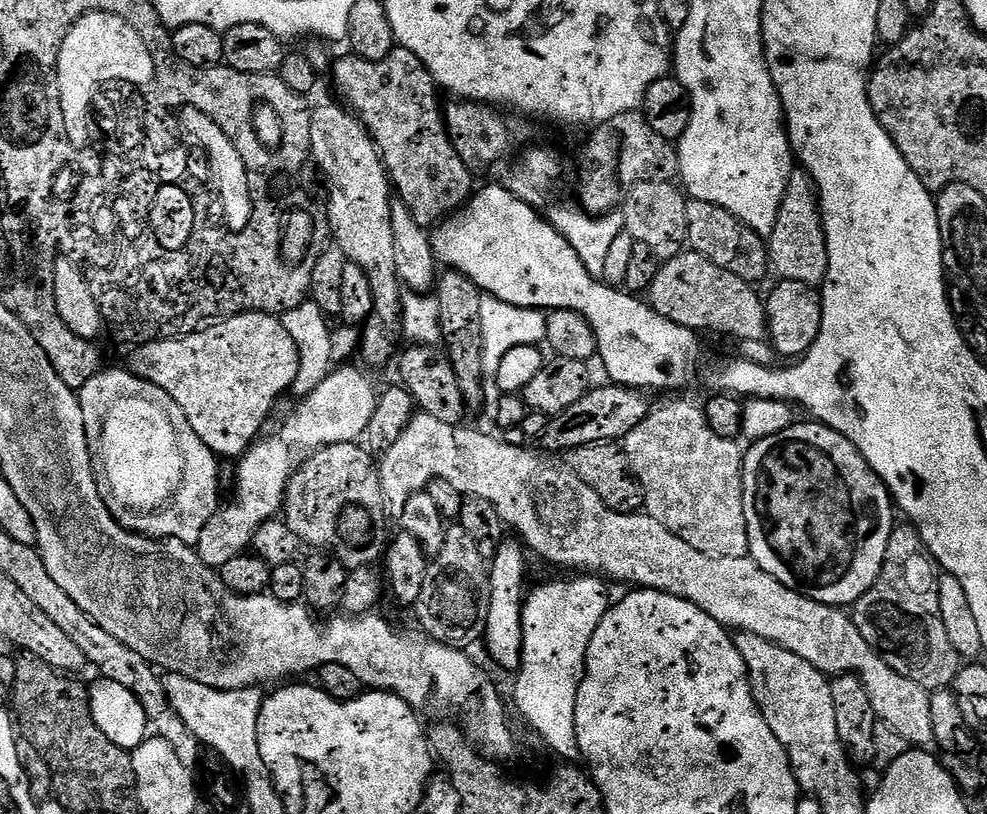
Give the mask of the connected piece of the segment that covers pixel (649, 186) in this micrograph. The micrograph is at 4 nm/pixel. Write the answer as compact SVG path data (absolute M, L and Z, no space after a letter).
M642 182L624 195L624 232L632 235L635 243L650 246L661 262L669 260L688 248L687 209L685 193L675 183Z

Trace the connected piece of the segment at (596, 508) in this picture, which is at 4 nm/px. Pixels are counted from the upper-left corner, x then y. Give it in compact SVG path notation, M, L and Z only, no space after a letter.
M417 411L412 417L410 426L406 426L406 430L402 430L402 438L398 438L398 442L394 442L394 446L390 446L390 450L385 452L379 461L380 481L384 487L385 497L389 501L392 500L396 506L403 505L404 501L409 499L416 492L423 492L431 480L445 480L450 482L450 486L454 486L454 490L458 490L462 497L477 496L484 498L501 516L503 522L517 537L520 537L524 544L533 552L544 560L549 560L552 564L561 564L564 568L576 568L572 570L583 570L588 574L599 574L601 577L612 580L625 580L626 583L632 584L637 589L653 588L659 592L666 594L674 594L678 598L686 598L690 602L694 602L694 606L698 606L698 610L706 610L706 614L710 614L710 618L714 618L714 622L718 622L723 628L729 630L739 630L744 634L751 634L758 638L766 638L770 642L774 642L778 646L782 646L786 650L790 650L794 654L798 654L798 658L806 658L806 662L810 662L810 666L814 666L817 670L833 676L857 676L862 682L862 686L866 686L866 694L870 694L870 706L874 706L874 714L877 721L881 725L884 724L897 736L900 740L905 740L905 745L915 746L917 749L924 750L934 741L934 724L930 722L930 693L927 688L918 686L918 682L910 682L910 678L902 678L902 674L898 674L898 670L890 670L890 666L886 666L886 662L882 662L882 658L870 646L870 642L866 642L866 638L862 638L862 634L858 634L858 626L854 626L851 615L847 611L841 610L839 607L823 604L822 602L814 602L809 596L803 596L801 592L790 590L782 582L778 582L778 578L774 578L770 574L766 574L766 570L762 570L762 566L758 566L748 556L742 558L718 558L710 554L702 554L702 550L694 550L694 546L690 546L690 542L682 542L682 538L678 538L678 534L670 534L670 530L666 530L666 526L662 526L662 522L658 522L652 516L645 514L643 511L619 512L610 506L606 506L606 502L602 502L602 498L598 498L598 494L594 494L594 490L590 490L590 486L586 486L586 482L582 482L582 478L578 478L578 474L574 474L574 470L568 468L567 463L563 459L557 458L552 454L545 454L543 451L535 450L531 452L528 448L519 448L516 444L507 444L504 440L495 440L492 436L487 436L484 432L475 432L472 428L464 428L465 426L457 426L447 424L446 422L438 422L438 418L434 418L430 414Z

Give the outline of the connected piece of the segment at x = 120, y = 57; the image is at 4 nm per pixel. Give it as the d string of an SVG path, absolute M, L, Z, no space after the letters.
M88 12L79 19L68 32L59 50L59 64L56 69L62 72L64 96L60 99L68 116L68 130L76 144L84 142L86 134L86 112L92 88L110 78L126 78L132 82L146 84L152 76L153 63L144 46L143 33L133 27L131 21L109 12Z

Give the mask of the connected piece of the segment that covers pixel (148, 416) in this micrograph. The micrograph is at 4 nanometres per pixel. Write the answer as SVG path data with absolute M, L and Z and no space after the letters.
M120 366L109 368L112 368L109 372L99 371L78 391L100 495L112 517L131 532L152 536L156 540L181 540L195 545L206 522L214 518L216 509L222 504L220 468L216 465L218 457L202 443L198 434L194 434L190 422L186 422L186 414L182 414L178 402L174 402L166 390L135 376L131 370L120 369Z

